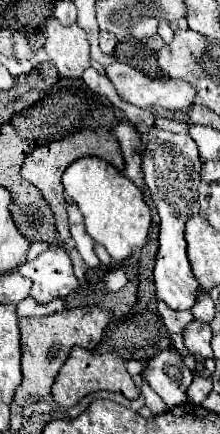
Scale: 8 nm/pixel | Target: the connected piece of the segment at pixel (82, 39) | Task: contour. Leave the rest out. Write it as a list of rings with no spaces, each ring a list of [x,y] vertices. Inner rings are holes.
[[[56,17],[44,23],[42,35],[46,37],[44,49],[64,77],[78,79],[90,67],[88,33],[78,25],[62,25]]]

